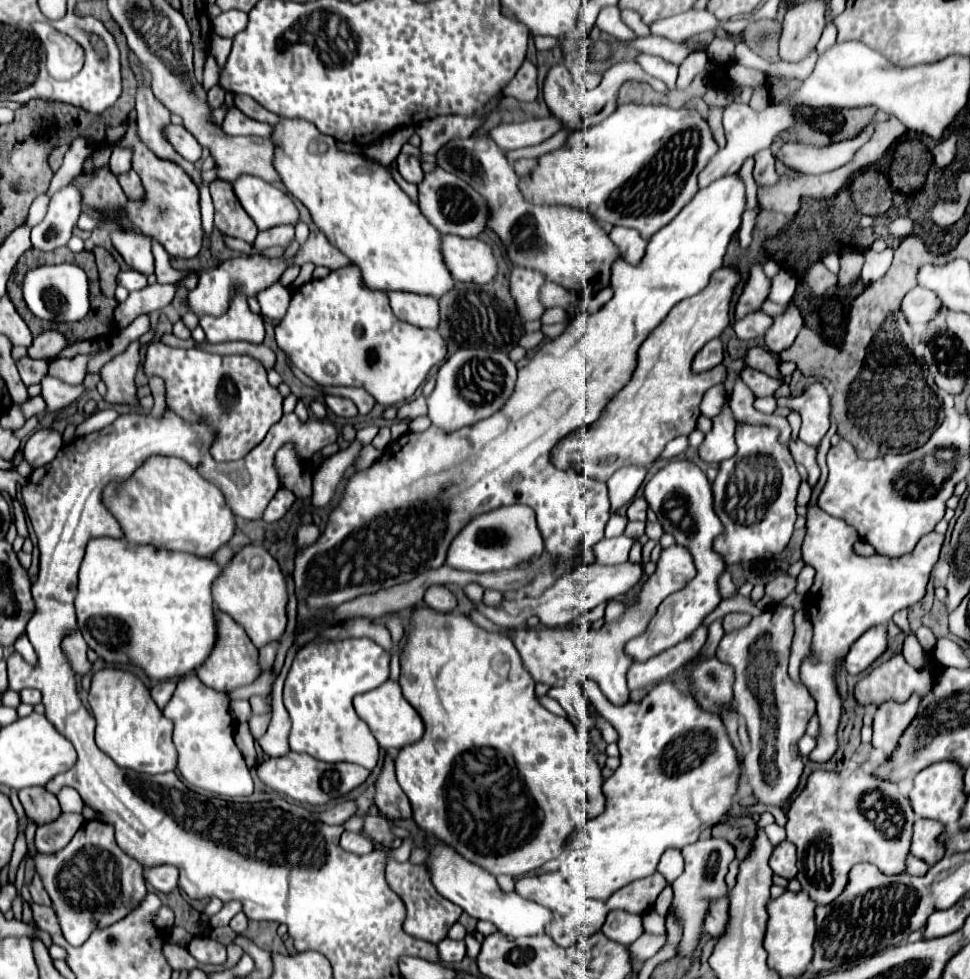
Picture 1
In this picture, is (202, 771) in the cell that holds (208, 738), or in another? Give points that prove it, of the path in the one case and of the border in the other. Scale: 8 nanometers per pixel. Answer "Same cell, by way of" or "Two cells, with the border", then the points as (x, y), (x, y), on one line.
Same cell, by way of (208, 755)

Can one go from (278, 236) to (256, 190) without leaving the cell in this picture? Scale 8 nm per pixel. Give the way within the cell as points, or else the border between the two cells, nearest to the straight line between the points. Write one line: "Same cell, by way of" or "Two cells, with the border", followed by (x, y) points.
Two cells, with the border (258, 232), (263, 232), (272, 229), (273, 227), (281, 225), (291, 226), (295, 228)

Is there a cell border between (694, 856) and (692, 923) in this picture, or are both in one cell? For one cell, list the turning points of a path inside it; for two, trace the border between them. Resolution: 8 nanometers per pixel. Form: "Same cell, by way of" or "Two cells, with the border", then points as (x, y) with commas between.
Same cell, by way of (692, 890)

